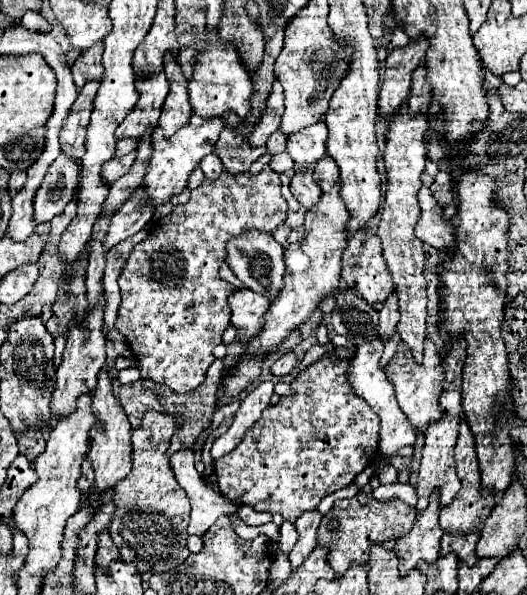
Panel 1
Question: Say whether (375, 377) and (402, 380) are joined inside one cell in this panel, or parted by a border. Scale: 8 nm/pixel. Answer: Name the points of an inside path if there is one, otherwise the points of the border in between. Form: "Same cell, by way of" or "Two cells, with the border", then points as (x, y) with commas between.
Two cells, with the border (384, 368), (387, 378), (395, 389), (395, 396), (401, 410), (407, 415), (407, 418), (417, 430)

